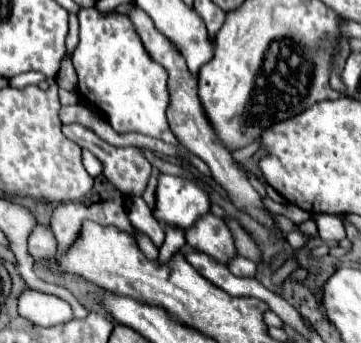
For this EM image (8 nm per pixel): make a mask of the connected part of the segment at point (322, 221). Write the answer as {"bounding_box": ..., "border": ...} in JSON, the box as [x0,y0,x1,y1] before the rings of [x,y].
{"bounding_box":[317,214,345,242],"border":[[[317,214],[317,226],[319,236],[323,236],[327,242],[341,242],[345,238],[345,224],[339,216]]]}

